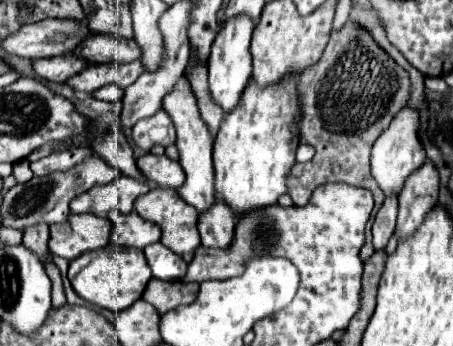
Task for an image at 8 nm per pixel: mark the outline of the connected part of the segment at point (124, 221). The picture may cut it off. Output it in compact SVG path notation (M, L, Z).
M112 210L108 214L112 222L112 236L110 242L116 246L134 246L144 248L148 244L154 244L160 240L160 228L144 218L140 218L134 210L130 214L122 214Z

